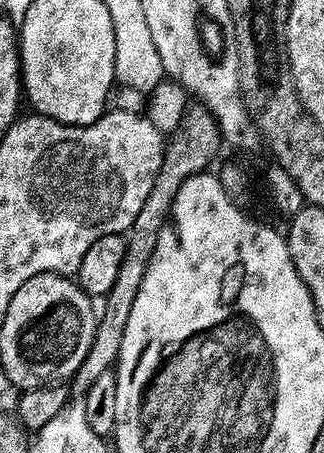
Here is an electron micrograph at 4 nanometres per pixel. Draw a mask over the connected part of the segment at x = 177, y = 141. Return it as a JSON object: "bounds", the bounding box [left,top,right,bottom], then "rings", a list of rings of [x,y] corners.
{"bounds":[69,105,221,396],"rings":[[[202,105],[188,106],[178,127],[172,131],[163,149],[161,169],[153,181],[153,189],[149,189],[149,197],[145,197],[145,205],[141,205],[137,217],[133,217],[133,225],[125,232],[125,261],[121,261],[121,269],[117,272],[117,281],[113,281],[113,289],[102,300],[103,311],[98,312],[93,333],[93,345],[89,345],[89,353],[85,353],[85,361],[75,370],[69,380],[69,391],[72,396],[86,396],[87,391],[97,381],[97,376],[112,370],[119,360],[121,337],[125,335],[125,321],[129,319],[129,309],[133,307],[133,297],[137,297],[137,289],[141,287],[141,277],[145,277],[145,269],[149,267],[149,257],[153,257],[153,249],[157,249],[157,237],[163,226],[169,221],[171,206],[175,204],[177,189],[189,177],[206,172],[207,167],[215,159],[221,148],[219,125],[211,116],[209,109]]]}

